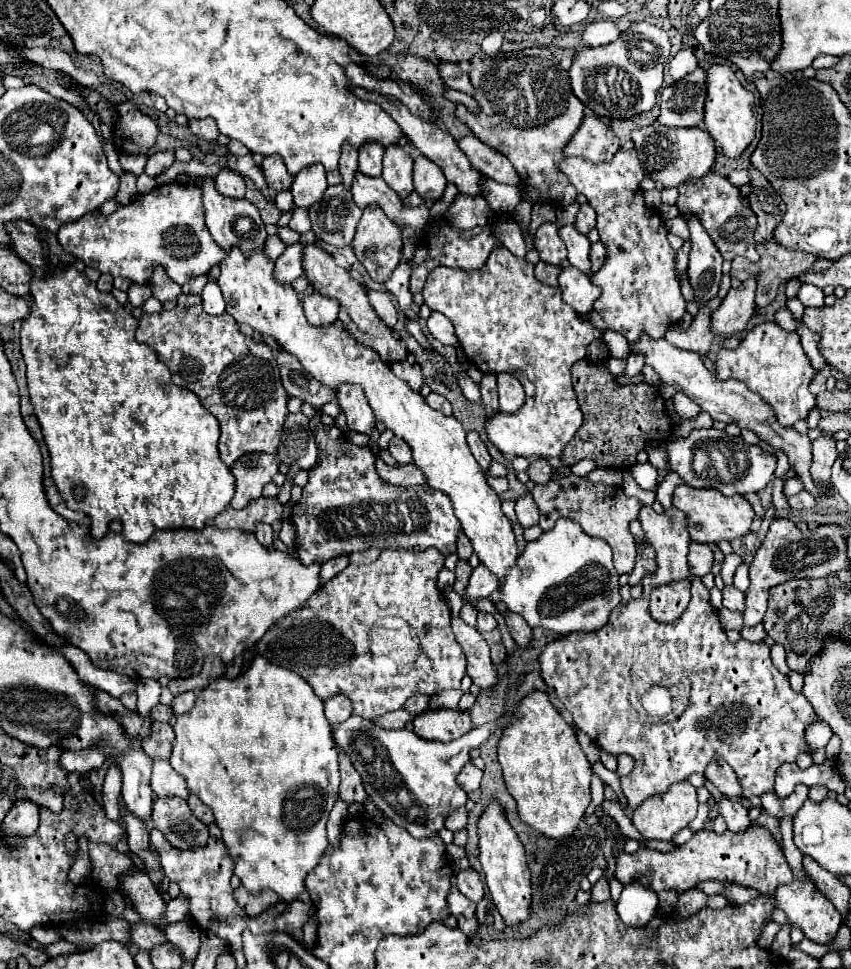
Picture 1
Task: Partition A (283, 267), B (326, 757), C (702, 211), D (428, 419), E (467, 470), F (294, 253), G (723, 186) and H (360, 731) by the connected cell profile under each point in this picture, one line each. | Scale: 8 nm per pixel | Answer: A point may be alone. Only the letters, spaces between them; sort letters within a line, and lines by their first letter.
A F
B
C G
D E
H

